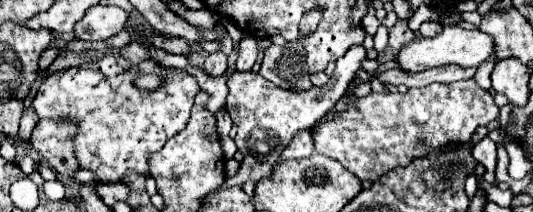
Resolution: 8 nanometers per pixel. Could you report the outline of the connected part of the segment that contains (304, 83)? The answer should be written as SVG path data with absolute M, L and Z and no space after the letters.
M286 42L284 46L270 46L264 50L260 74L286 90L308 90L312 88L308 78L306 52L300 42Z

